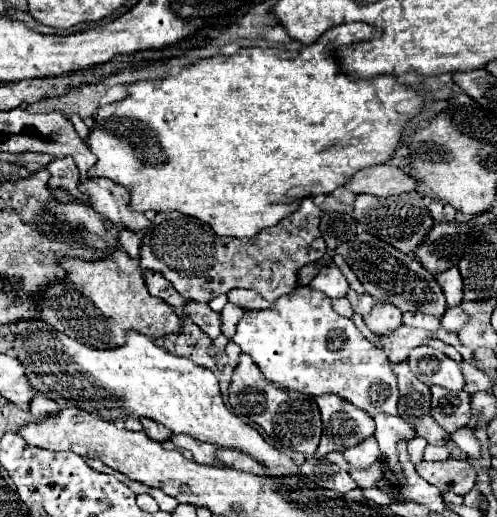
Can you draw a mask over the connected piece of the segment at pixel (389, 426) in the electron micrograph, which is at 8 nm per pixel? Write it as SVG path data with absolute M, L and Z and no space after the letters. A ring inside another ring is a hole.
M376 416L374 422L376 422L376 440L380 444L384 460L394 470L394 474L400 476L400 466L394 464L398 456L396 444L400 440L412 440L416 436L416 430L400 416Z

